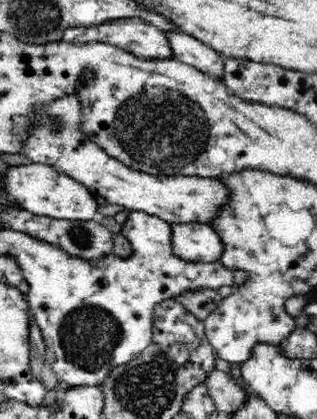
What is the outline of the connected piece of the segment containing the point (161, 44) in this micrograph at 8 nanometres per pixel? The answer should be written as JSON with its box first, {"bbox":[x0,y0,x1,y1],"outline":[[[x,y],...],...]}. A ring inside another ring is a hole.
{"bbox":[62,17,174,61],"outline":[[[137,17],[115,19],[94,27],[71,27],[63,31],[62,41],[71,43],[103,42],[118,46],[136,57],[155,61],[174,56],[167,33]]]}

